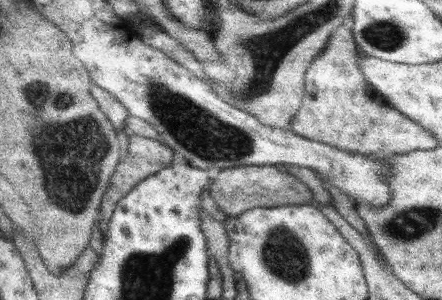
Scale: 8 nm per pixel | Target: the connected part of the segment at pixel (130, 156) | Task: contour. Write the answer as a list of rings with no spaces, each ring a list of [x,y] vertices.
[[[135,133],[128,135],[128,147],[124,150],[123,157],[114,170],[113,176],[110,178],[108,187],[106,188],[103,198],[100,200],[101,223],[100,228],[105,238],[109,219],[112,217],[116,202],[119,202],[124,196],[144,178],[155,174],[158,170],[171,164],[174,160],[175,151],[171,147],[151,138],[145,138]]]

